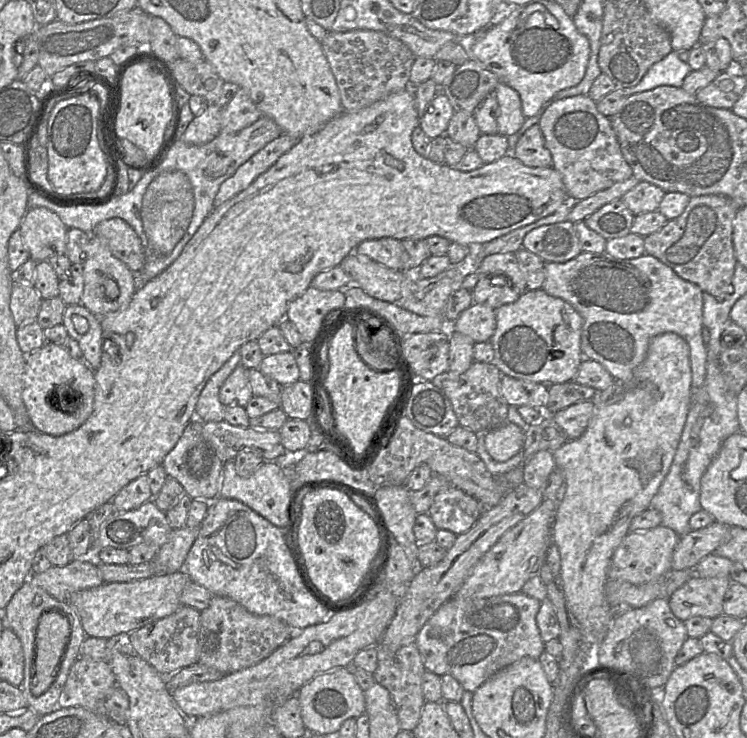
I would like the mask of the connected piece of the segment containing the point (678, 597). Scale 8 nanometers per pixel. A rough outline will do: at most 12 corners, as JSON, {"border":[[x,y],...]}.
{"border":[[693,576],[668,598],[683,622],[723,615],[729,577]]}

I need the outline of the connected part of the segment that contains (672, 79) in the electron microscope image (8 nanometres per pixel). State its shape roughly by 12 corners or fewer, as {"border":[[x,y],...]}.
{"border":[[672,50],[624,96],[663,85],[681,87],[692,69]]}

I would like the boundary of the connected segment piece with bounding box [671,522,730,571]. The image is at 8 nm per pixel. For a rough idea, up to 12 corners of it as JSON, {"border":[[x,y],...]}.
{"border":[[714,522],[680,537],[671,570],[694,569],[728,541]]}

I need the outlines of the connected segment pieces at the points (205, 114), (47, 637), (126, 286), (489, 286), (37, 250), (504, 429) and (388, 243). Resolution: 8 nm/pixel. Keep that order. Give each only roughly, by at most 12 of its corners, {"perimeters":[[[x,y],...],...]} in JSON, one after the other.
{"perimeters":[[[209,104],[194,117],[180,139],[190,145],[220,133],[222,108]],[[63,611],[36,630],[35,696],[50,688],[69,636]],[[91,234],[80,303],[96,316],[127,307],[137,275]],[[482,275],[472,290],[474,303],[493,309],[522,293],[511,283]],[[45,207],[18,228],[30,258],[66,255],[68,228]],[[506,421],[487,432],[491,458],[507,462],[523,450],[524,430]],[[391,237],[362,241],[354,251],[403,270],[404,248]]]}

